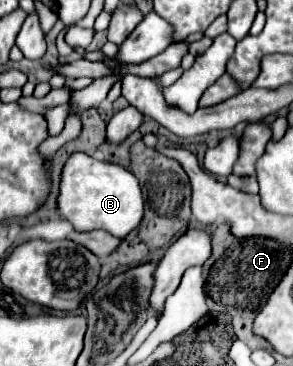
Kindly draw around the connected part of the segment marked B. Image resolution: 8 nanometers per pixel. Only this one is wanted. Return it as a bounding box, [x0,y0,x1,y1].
[57,153,143,239]

